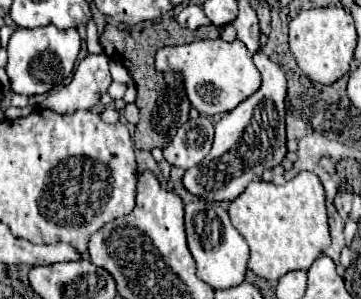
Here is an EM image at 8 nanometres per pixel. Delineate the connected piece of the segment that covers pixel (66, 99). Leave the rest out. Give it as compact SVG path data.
M104 53L86 55L74 73L74 79L58 93L48 95L42 101L42 107L60 115L74 113L78 109L90 109L108 91L110 83L110 59Z

